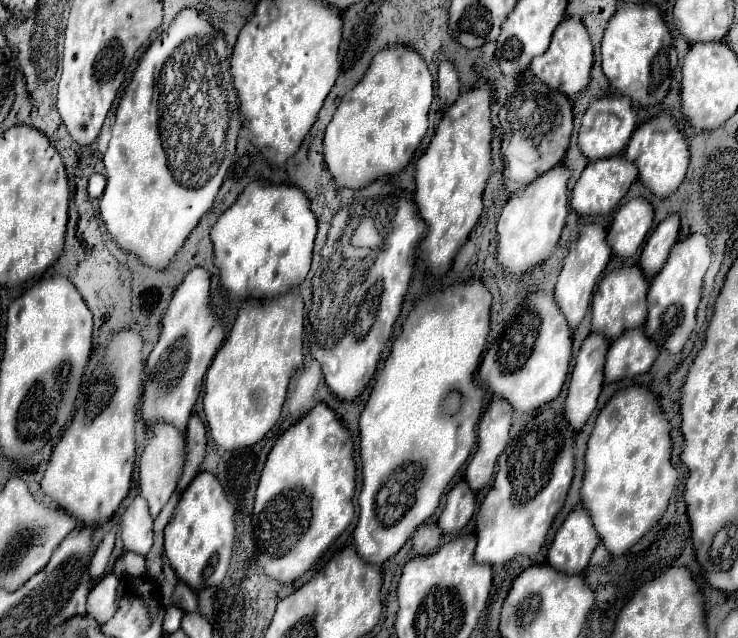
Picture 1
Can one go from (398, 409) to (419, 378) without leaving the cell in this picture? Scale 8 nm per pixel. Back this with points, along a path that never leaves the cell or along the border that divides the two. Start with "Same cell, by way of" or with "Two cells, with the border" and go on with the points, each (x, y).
Same cell, by way of (408, 388)

